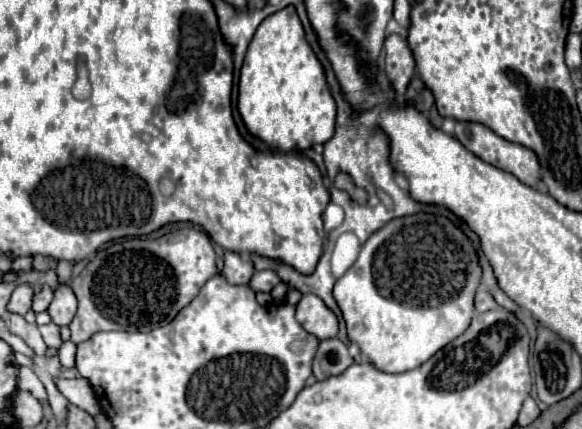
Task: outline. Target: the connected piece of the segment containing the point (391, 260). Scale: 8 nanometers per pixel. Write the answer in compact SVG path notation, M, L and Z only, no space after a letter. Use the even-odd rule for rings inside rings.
M417 212L405 218L393 218L371 234L355 264L335 282L333 296L343 312L349 340L359 344L361 354L383 372L407 372L427 362L469 328L481 274L477 250L459 226L445 216Z

